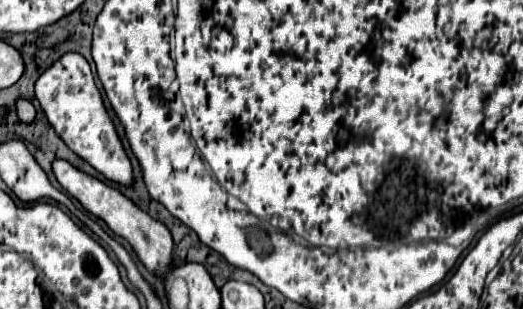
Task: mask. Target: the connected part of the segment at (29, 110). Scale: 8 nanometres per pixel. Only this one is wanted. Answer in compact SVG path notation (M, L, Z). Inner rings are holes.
M17 100L17 116L21 122L31 124L35 120L35 108L29 100Z

